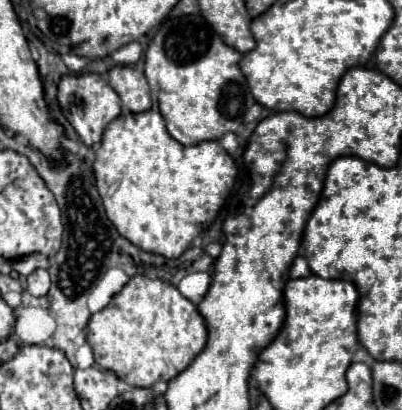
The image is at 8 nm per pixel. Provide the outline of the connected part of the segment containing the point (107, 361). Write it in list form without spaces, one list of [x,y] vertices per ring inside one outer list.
[[[133,275],[111,303],[89,319],[87,341],[101,369],[115,371],[133,387],[151,387],[157,381],[171,381],[195,359],[207,343],[207,327],[197,307],[175,285]]]

